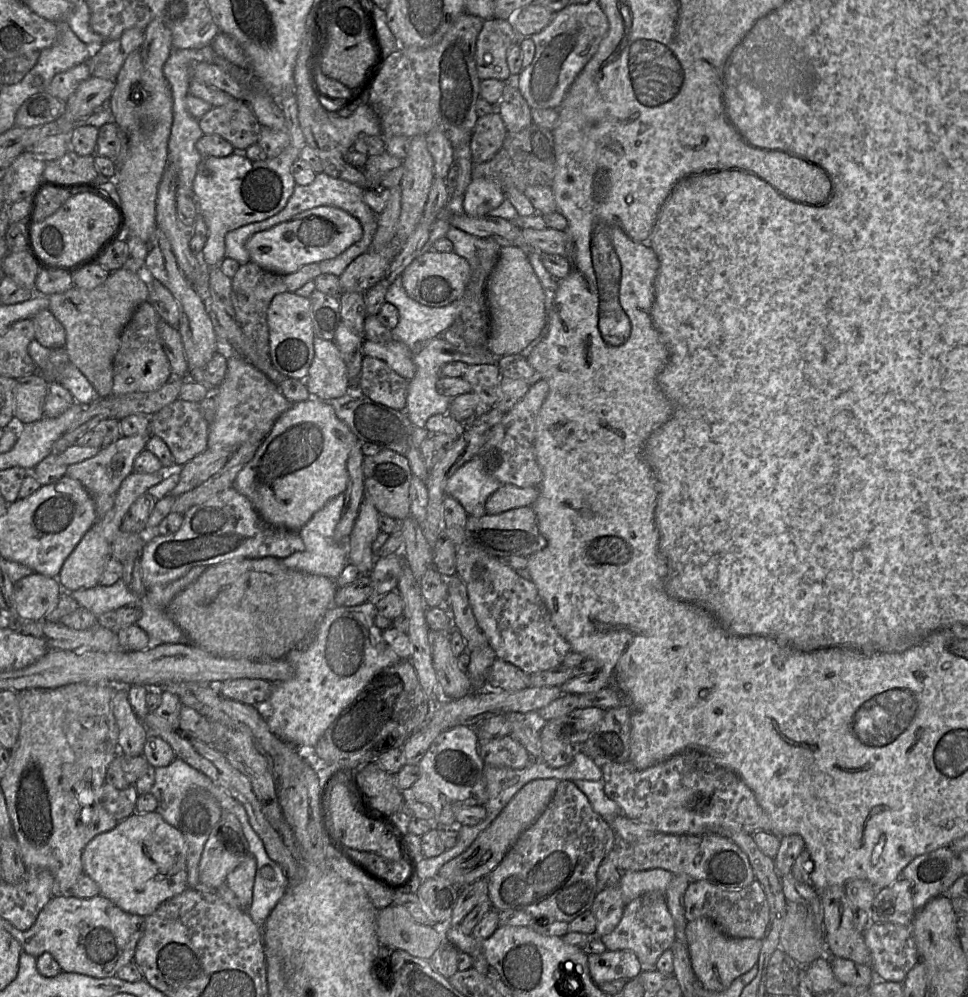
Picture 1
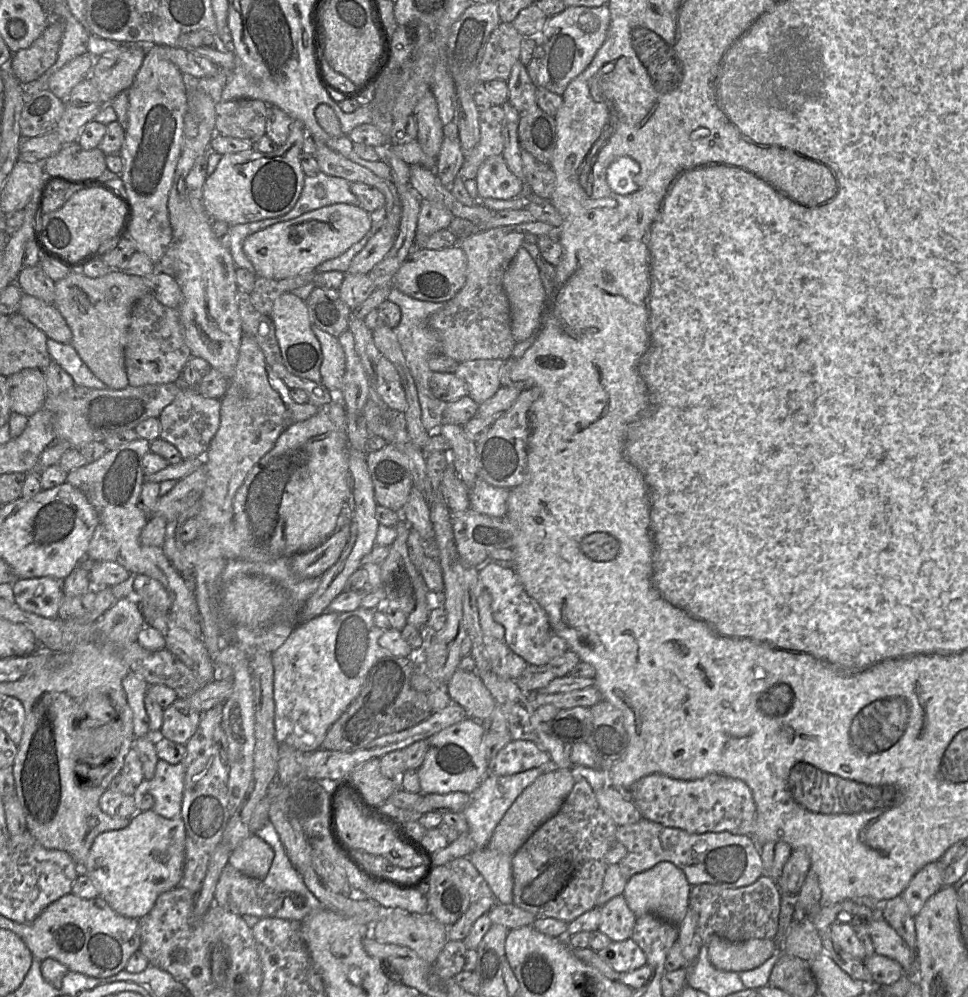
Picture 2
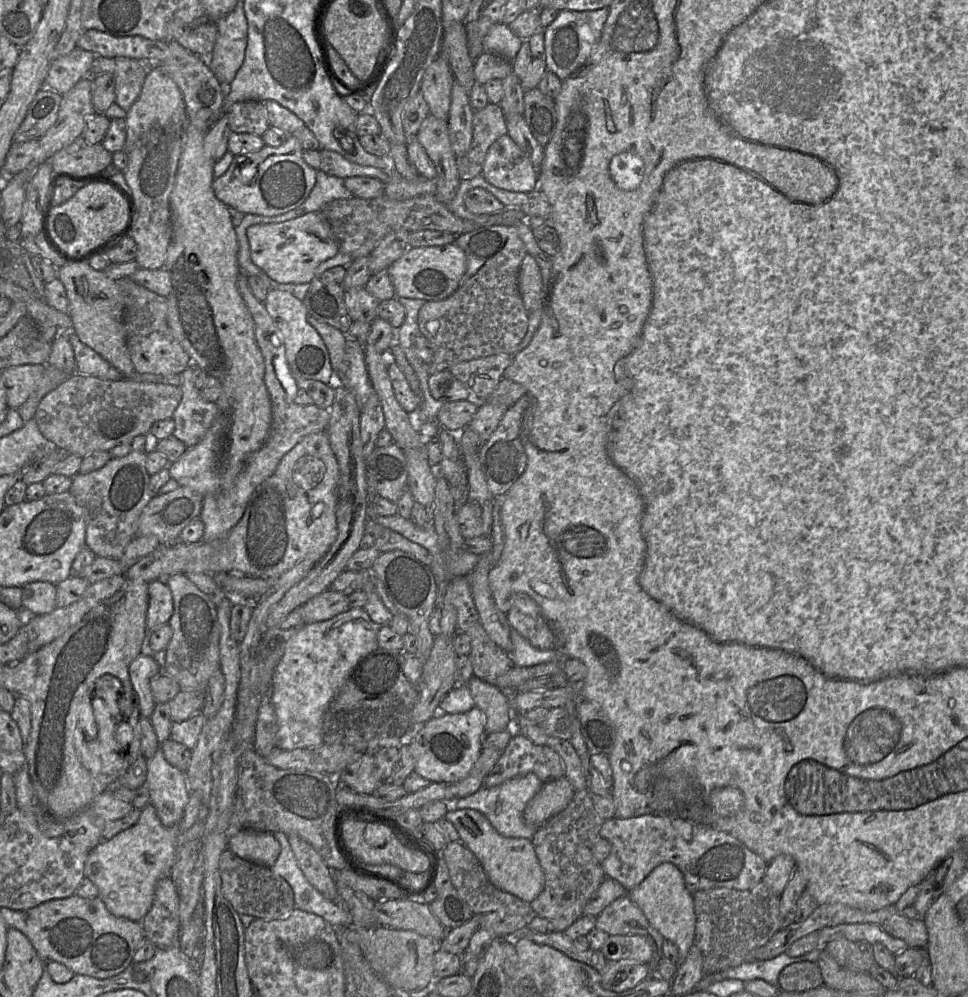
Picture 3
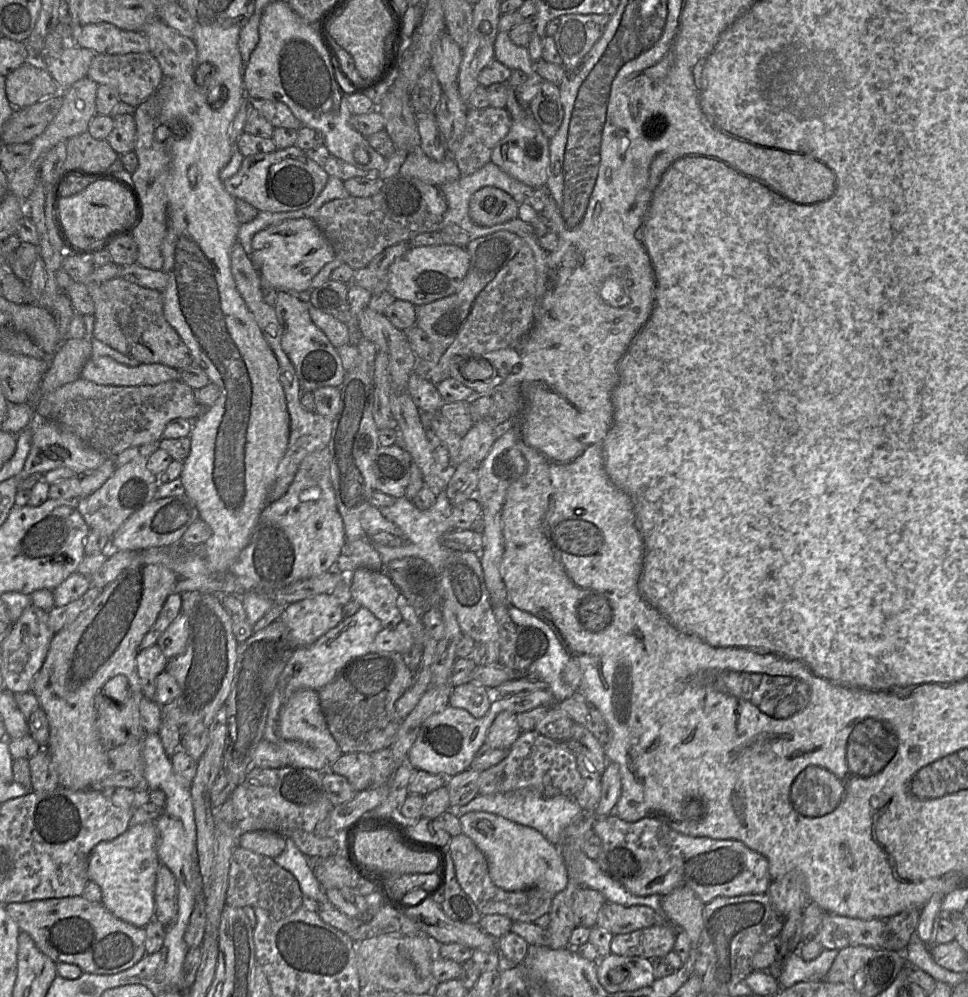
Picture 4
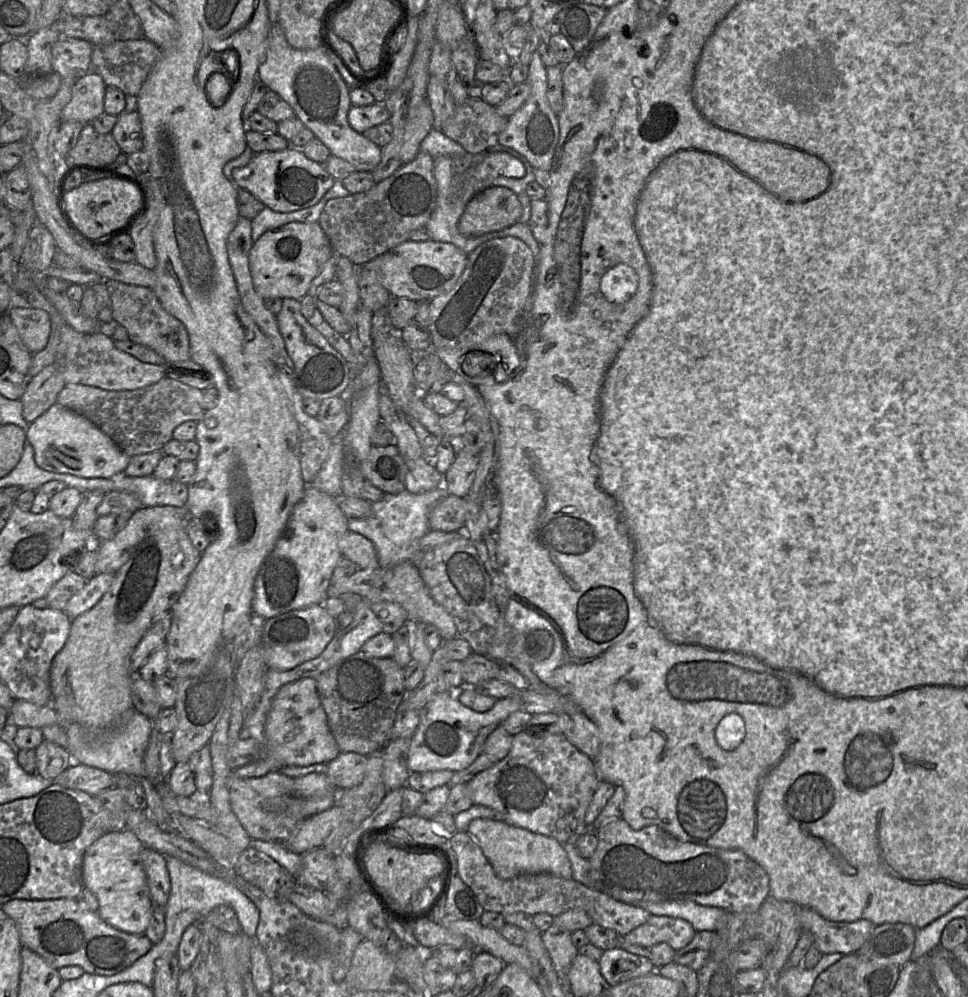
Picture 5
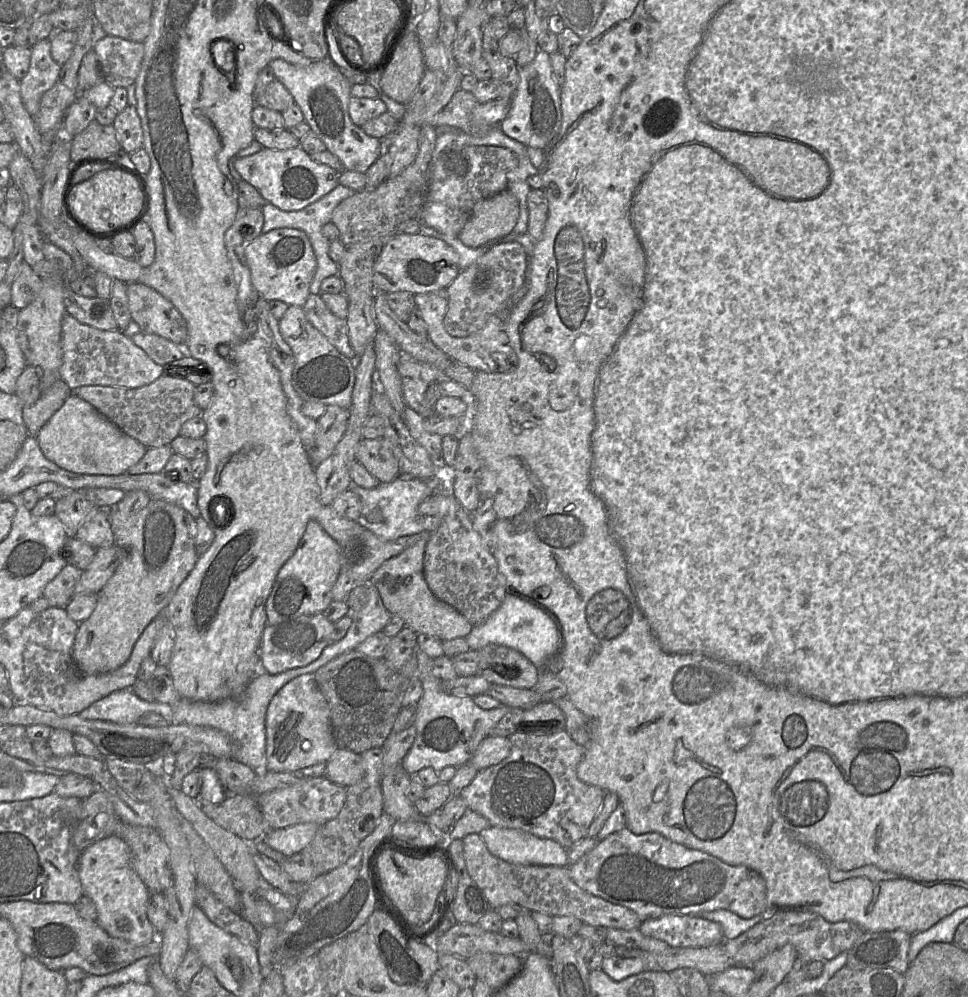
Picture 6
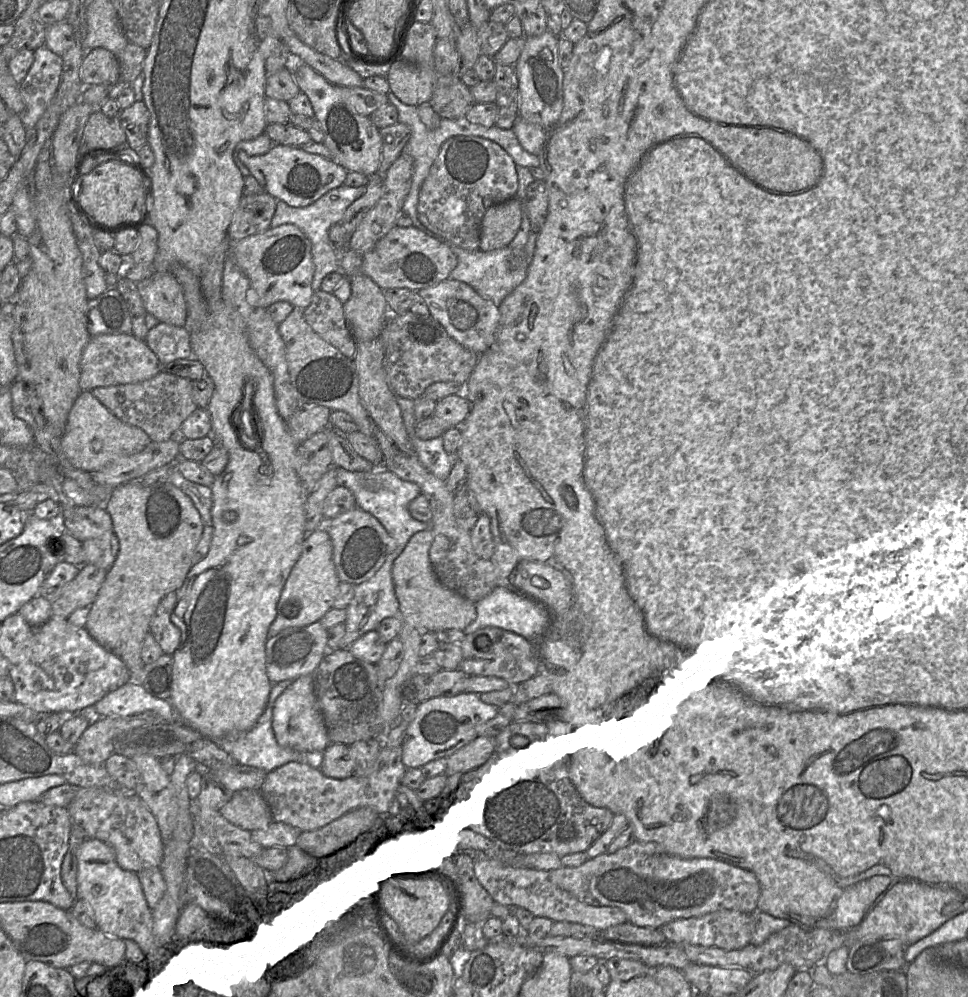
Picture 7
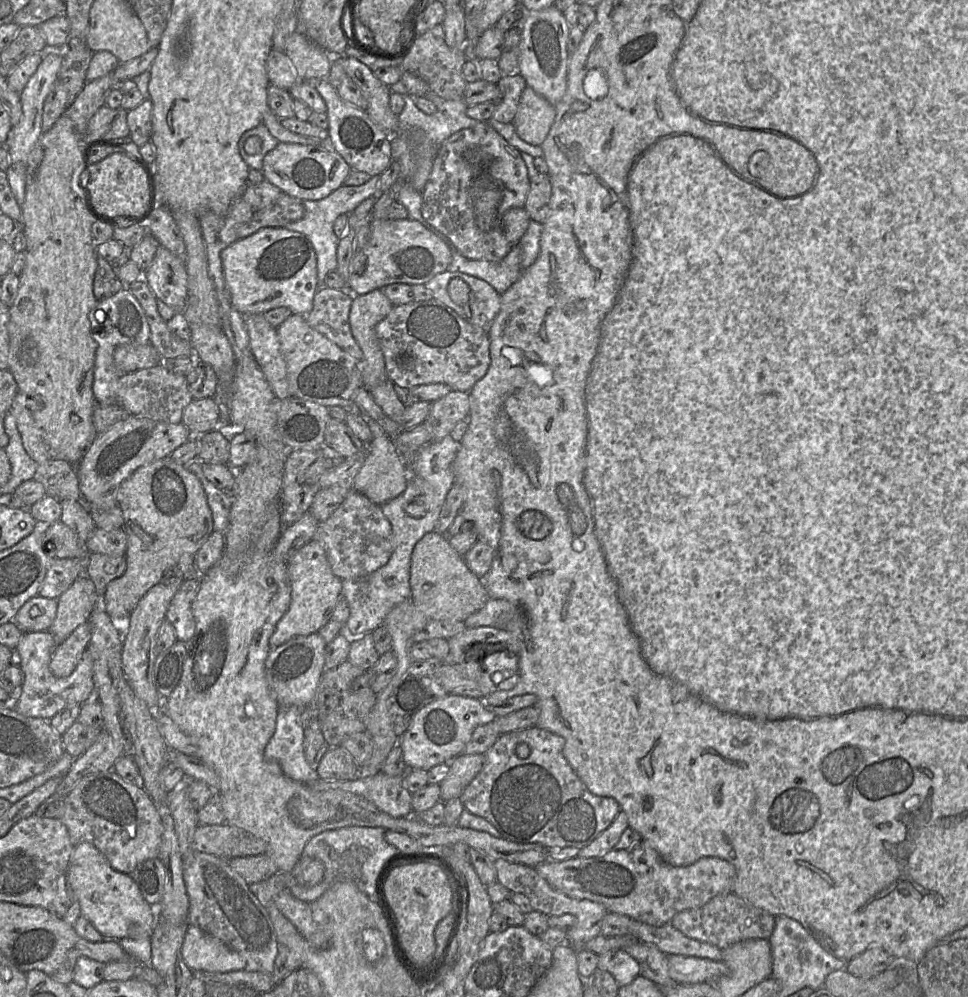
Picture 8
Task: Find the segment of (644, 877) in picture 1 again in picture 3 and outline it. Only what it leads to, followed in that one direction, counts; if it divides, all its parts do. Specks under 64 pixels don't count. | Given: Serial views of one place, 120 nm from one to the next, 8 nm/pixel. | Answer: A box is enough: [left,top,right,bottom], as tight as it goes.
[627,863,696,968]

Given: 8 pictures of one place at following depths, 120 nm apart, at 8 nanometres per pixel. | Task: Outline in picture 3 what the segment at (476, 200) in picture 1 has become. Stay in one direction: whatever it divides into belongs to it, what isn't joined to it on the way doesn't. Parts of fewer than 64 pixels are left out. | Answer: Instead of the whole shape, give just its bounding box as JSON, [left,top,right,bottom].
[481,134,539,193]

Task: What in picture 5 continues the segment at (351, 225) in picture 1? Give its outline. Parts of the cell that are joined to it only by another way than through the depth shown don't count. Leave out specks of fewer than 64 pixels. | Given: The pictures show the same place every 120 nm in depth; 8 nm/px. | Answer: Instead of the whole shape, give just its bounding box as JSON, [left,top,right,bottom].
[248,222,333,300]

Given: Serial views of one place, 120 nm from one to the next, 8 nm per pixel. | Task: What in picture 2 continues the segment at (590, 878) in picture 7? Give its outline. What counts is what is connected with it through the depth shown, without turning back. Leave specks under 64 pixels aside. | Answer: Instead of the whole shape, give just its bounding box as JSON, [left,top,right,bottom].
[616,818,764,888]

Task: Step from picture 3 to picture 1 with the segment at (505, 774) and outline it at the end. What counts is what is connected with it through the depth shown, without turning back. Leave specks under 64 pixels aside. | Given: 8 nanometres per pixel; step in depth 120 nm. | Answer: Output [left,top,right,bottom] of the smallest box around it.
[479,736,535,769]

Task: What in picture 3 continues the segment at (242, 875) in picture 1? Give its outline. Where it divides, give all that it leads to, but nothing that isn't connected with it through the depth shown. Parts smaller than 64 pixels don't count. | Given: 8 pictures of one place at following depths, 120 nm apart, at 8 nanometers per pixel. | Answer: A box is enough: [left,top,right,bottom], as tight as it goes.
[228,829,281,867]

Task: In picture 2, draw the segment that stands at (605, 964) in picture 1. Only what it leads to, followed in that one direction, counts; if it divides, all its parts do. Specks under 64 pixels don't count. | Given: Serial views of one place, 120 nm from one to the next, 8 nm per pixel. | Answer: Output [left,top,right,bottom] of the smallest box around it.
[597,939,647,973]

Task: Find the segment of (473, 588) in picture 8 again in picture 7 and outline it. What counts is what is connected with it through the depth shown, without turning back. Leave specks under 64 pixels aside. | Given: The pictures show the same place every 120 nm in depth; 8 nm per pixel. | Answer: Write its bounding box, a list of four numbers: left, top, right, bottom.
[392,529,476,632]

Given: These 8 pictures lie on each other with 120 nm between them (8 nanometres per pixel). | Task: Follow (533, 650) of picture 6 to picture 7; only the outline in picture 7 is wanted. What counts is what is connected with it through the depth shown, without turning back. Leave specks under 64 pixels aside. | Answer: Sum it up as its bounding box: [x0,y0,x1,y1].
[463,587,546,641]

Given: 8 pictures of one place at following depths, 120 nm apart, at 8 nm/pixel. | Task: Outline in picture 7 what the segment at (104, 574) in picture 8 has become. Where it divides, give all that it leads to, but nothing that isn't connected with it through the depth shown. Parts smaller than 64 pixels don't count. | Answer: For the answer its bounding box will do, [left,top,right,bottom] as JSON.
[82,531,119,571]

